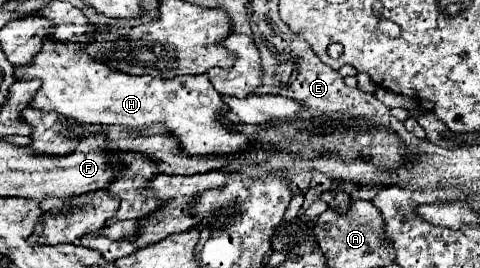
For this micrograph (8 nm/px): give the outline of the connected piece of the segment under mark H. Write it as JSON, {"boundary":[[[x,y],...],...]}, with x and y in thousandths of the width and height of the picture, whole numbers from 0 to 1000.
{"boundary":[[[92,153],[83,205],[75,205],[71,235],[58,250],[33,250],[33,295],[83,295],[88,325],[67,369],[67,399],[83,414],[117,414],[142,444],[163,459],[196,459],[196,466],[254,466],[267,481],[292,481],[317,459],[342,459],[354,496],[379,534],[383,563],[396,578],[492,578],[508,563],[508,504],[492,504],[492,489],[475,489],[479,459],[458,444],[458,414],[467,414],[467,384],[458,347],[442,325],[429,280],[379,280],[363,295],[333,287],[275,287],[250,265],[233,265],[225,243],[192,220],[171,175],[154,160],[125,153]]]}

